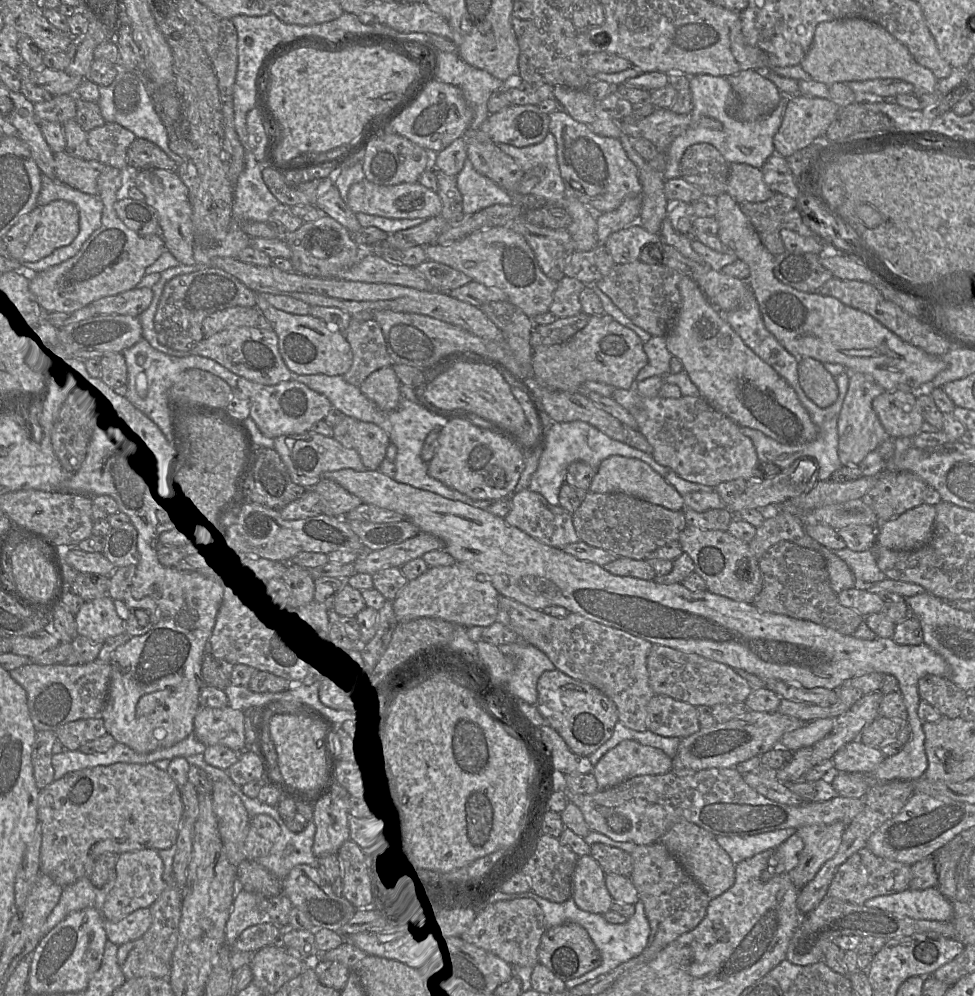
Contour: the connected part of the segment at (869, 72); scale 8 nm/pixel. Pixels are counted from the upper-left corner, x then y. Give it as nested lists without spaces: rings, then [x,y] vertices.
[[[858,17],[818,24],[812,44],[800,65],[811,80],[825,84],[895,78],[913,84],[918,91],[912,93],[934,93],[938,84],[932,71],[918,64],[907,47],[885,28]]]

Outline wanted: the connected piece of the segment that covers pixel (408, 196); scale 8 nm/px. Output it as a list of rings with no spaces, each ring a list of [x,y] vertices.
[[[365,178],[350,187],[347,205],[354,213],[393,219],[429,219],[440,215],[442,210],[442,201],[438,193],[419,182],[383,186],[372,183]]]

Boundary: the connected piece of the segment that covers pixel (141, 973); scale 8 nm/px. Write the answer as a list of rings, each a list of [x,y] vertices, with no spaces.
[[[142,938],[120,945],[117,958],[126,980],[140,977],[168,979],[170,965],[158,959]]]

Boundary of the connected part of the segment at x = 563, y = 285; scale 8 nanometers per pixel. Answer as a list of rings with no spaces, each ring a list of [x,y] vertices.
[[[565,276],[558,282],[550,305],[550,312],[557,318],[567,318],[579,314],[582,311],[579,297],[586,286],[589,285]]]

